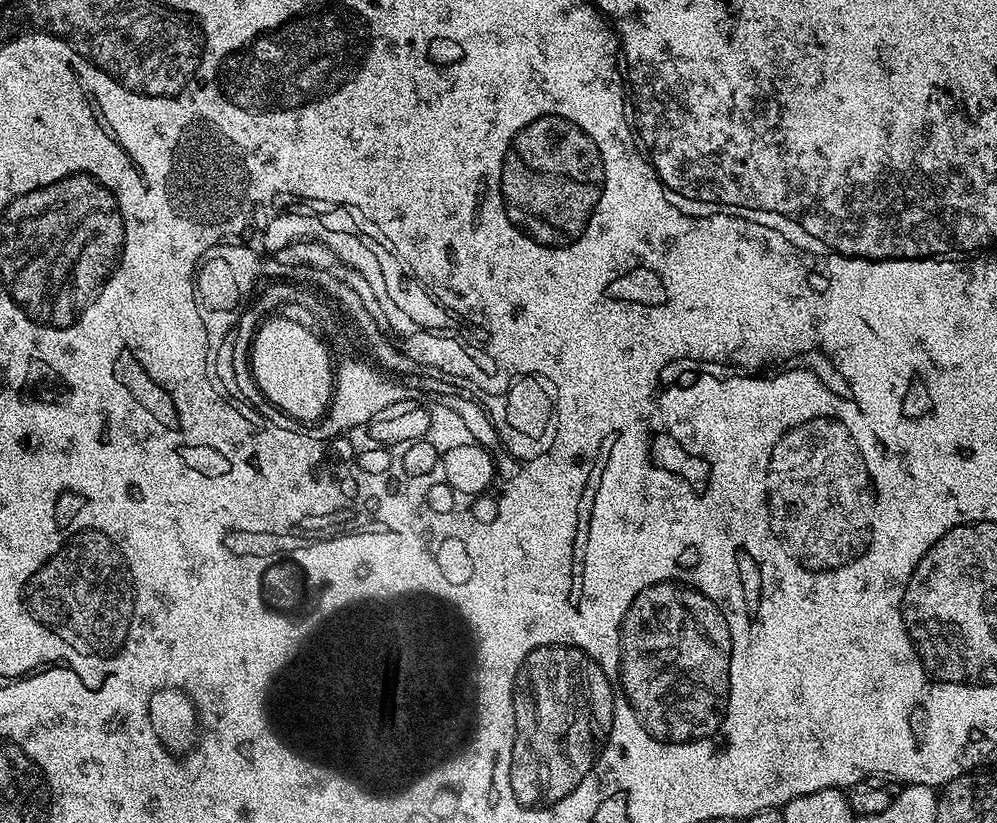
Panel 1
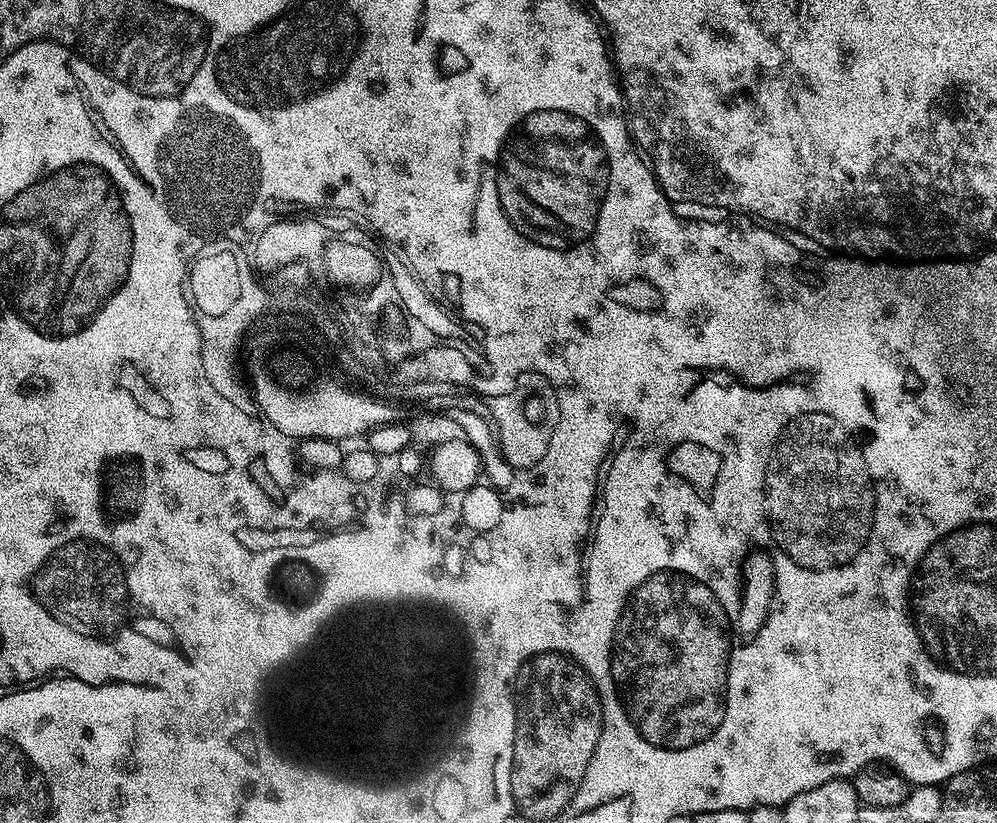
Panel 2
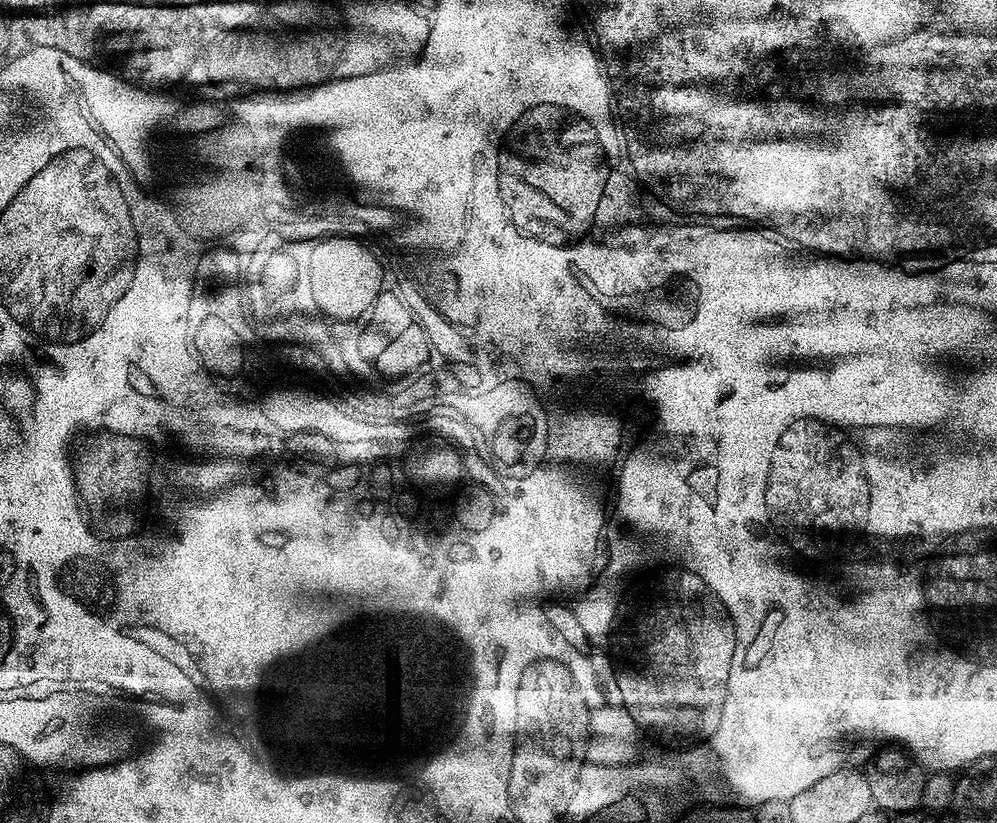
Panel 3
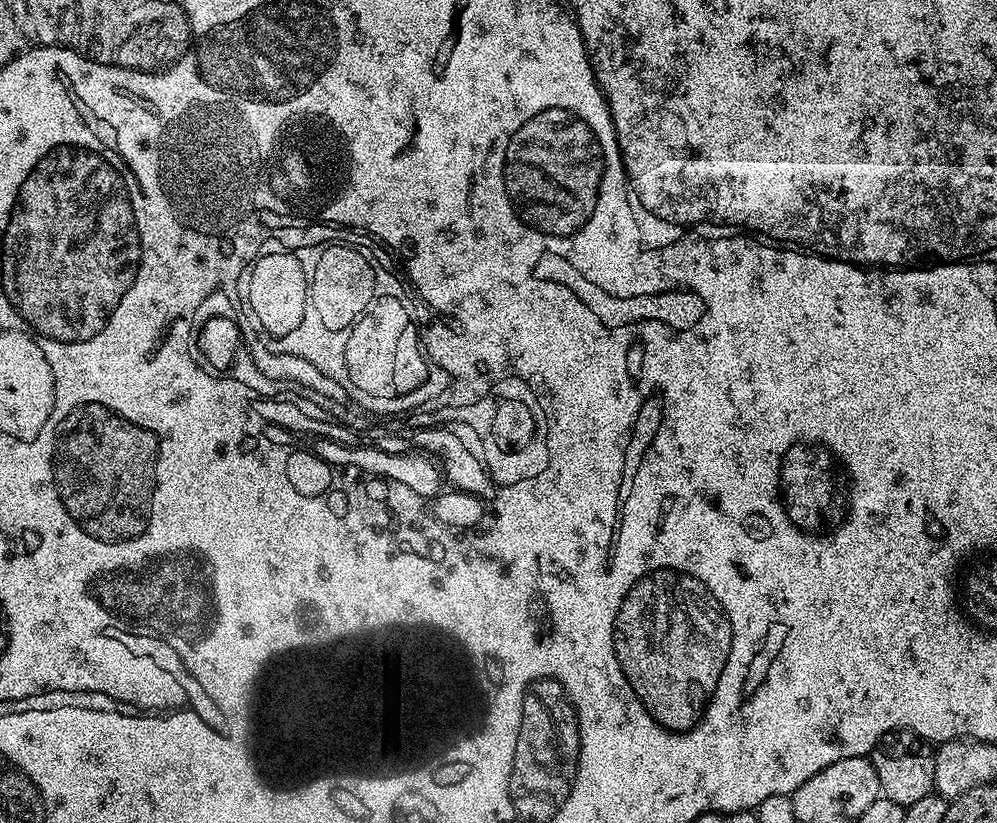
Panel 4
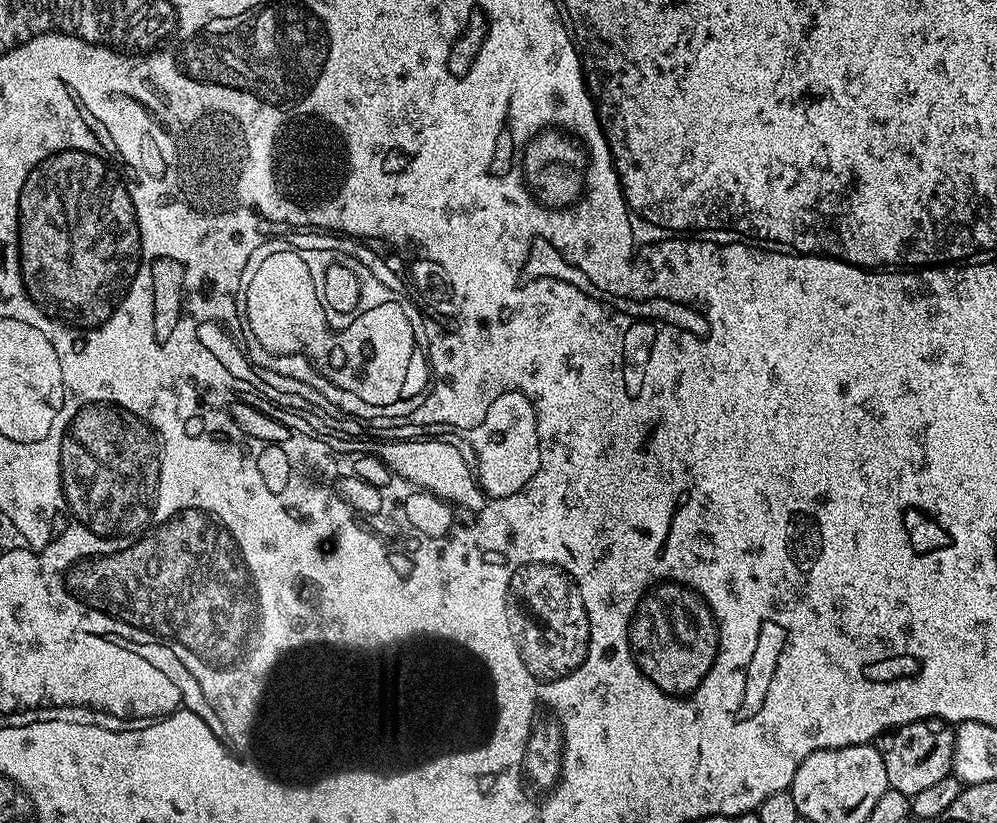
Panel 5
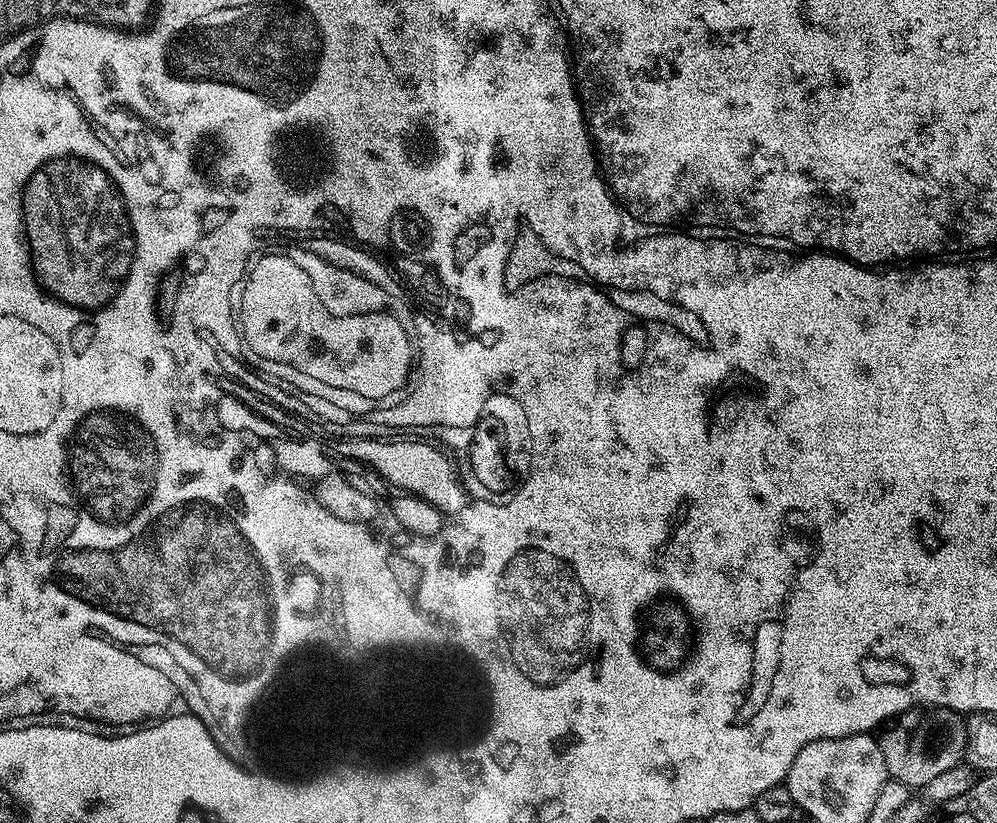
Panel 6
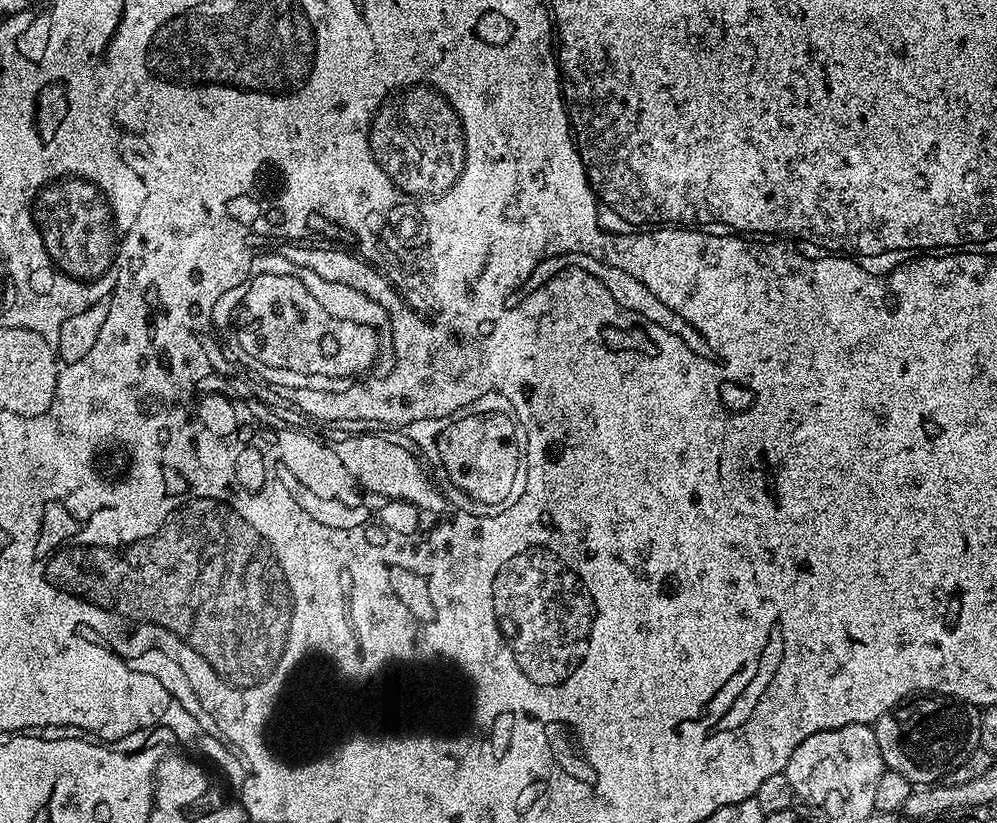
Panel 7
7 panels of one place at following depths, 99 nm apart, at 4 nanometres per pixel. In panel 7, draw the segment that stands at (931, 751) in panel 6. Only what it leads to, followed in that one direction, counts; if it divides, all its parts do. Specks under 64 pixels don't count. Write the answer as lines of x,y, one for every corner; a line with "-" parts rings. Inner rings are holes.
917,694
905,699
903,704
882,714
874,725
885,769
902,774
914,786
931,786
943,781
981,747
981,715
977,705
946,696

